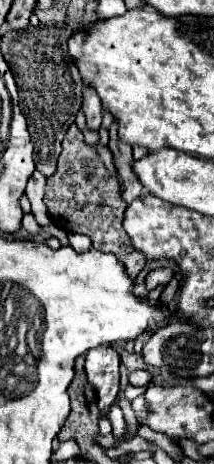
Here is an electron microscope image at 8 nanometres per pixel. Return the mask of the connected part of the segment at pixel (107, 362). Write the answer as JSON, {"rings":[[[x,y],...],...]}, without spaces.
{"rings":[[[109,346],[93,348],[85,354],[85,372],[89,382],[95,386],[97,404],[99,404],[99,432],[101,436],[111,436],[111,422],[105,420],[105,414],[119,392],[119,354]]]}

